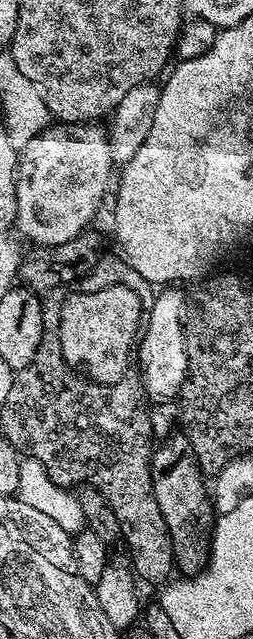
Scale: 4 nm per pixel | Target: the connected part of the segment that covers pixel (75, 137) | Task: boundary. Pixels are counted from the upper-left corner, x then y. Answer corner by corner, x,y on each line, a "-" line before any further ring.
91,121
88,123
58,123
41,131
36,137
32,137
32,141
28,141
26,147
21,148
18,155
18,169
16,178
18,180
18,217
16,220
16,231
23,240
31,239
31,244
39,247
51,247
52,245
64,245
64,241
72,241
72,237
76,237
80,232
87,230
91,226
90,223
94,219
94,214
102,207
102,202
106,199
106,190
111,190
112,175
110,179
110,170
115,168
115,163
112,161
112,153
110,152
110,137
105,126
99,125
97,122

